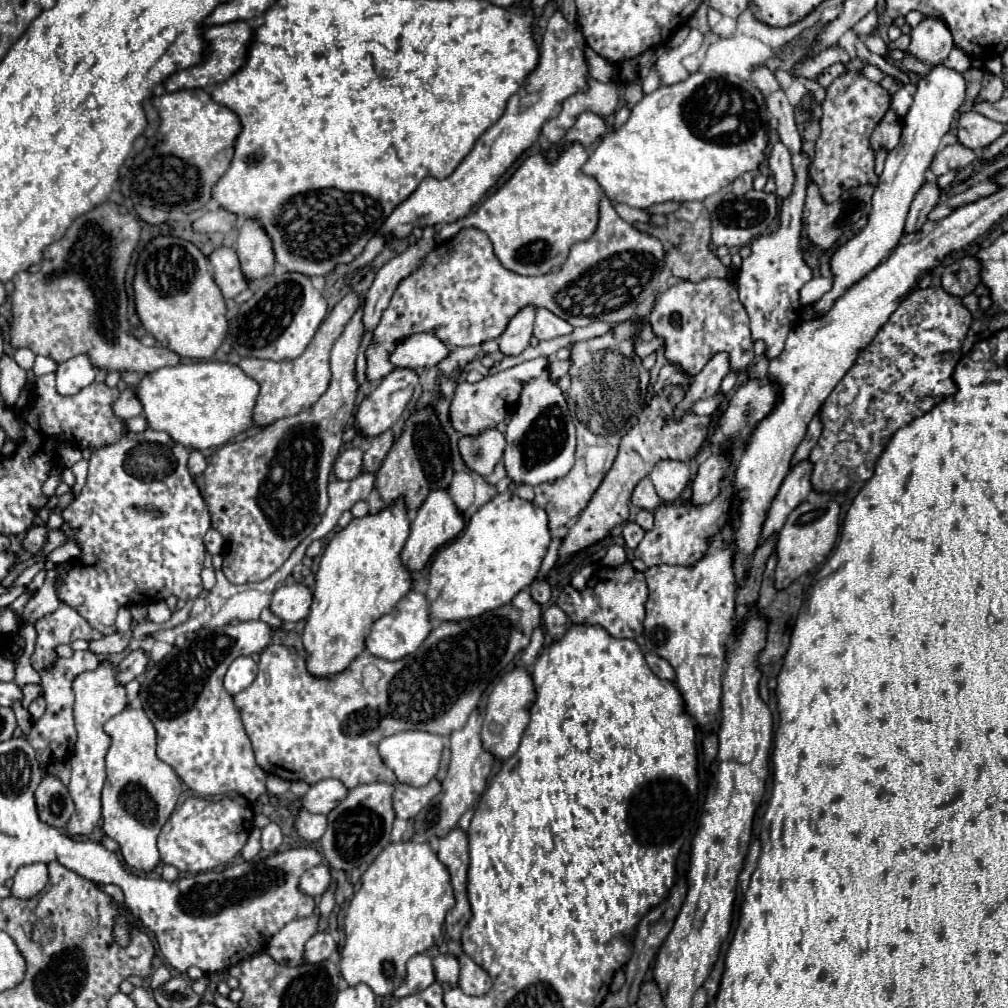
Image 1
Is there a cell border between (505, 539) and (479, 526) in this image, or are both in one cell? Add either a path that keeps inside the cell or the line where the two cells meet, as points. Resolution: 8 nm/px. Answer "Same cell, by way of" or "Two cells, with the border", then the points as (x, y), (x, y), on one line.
Same cell, by way of (492, 537)

